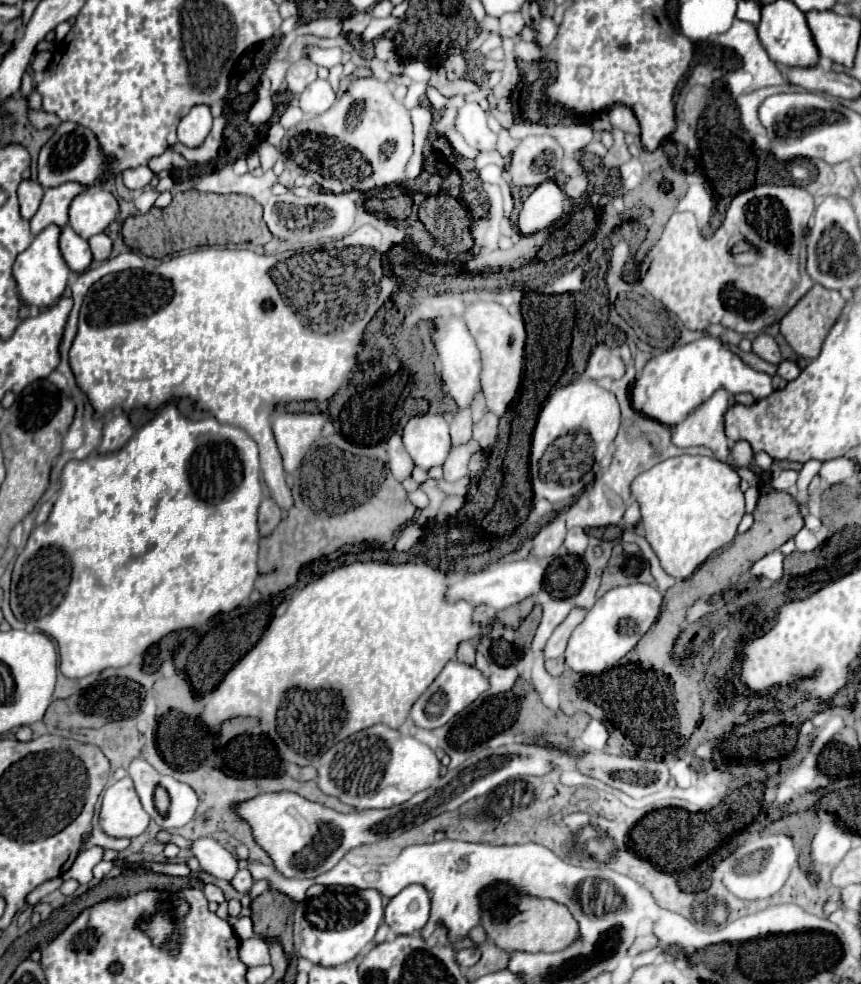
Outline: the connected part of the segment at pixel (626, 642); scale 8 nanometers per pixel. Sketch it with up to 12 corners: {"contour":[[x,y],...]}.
{"contour":[[650,584],[606,592],[572,632],[566,666],[602,674],[656,622]]}

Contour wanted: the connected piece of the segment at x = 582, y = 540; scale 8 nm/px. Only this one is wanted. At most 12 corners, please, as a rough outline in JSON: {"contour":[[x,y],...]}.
{"contour":[[570,528],[564,546],[582,556],[588,536],[582,528]]}

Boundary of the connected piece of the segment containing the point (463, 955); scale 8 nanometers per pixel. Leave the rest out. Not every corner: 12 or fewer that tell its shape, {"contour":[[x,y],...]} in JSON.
{"contour":[[478,948],[456,954],[460,966],[470,968],[480,960]]}

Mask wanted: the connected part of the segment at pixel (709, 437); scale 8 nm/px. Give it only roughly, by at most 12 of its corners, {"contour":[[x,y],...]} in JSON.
{"contour":[[720,390],[684,422],[670,428],[678,448],[706,446],[728,462]]}

